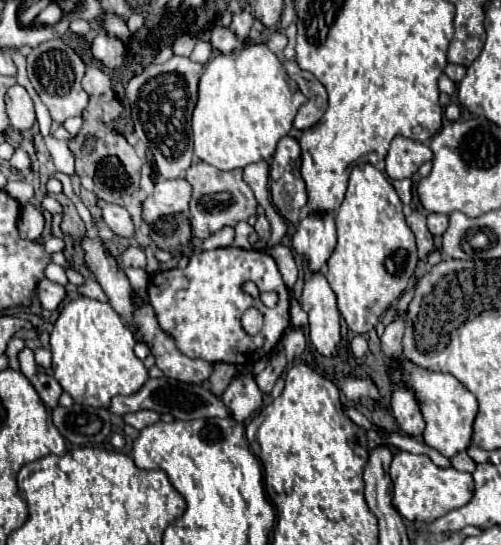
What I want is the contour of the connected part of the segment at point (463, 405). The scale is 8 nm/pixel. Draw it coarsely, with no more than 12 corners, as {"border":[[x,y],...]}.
{"border":[[406,360],[424,442],[452,458],[470,446],[478,402],[454,376]]}

